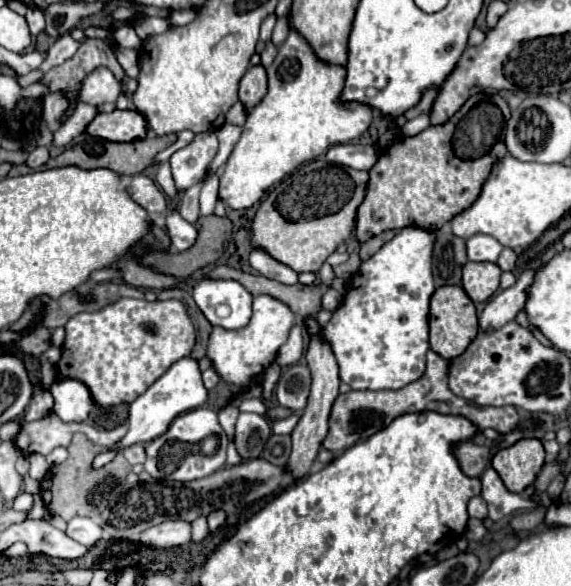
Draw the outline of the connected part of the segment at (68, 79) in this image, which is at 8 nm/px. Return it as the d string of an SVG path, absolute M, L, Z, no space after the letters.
M86 39L74 57L66 59L62 65L52 67L44 77L42 85L46 85L50 91L68 91L72 95L72 89L78 87L78 83L96 67L108 67L110 71L124 71L116 59L116 47L112 41L102 39Z

